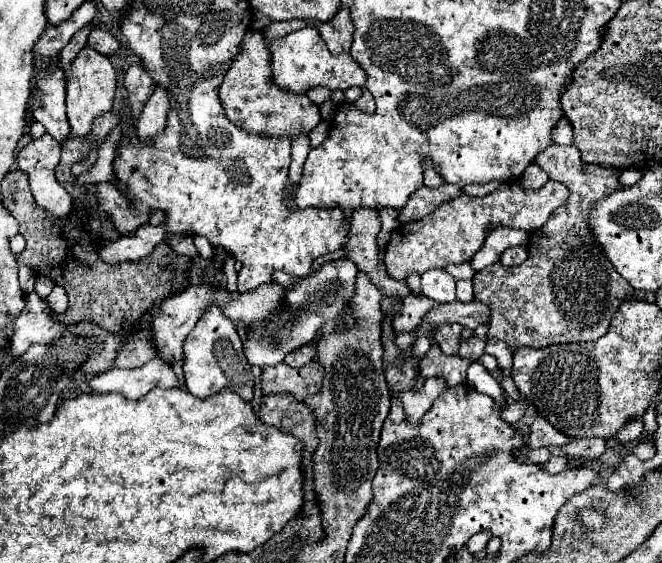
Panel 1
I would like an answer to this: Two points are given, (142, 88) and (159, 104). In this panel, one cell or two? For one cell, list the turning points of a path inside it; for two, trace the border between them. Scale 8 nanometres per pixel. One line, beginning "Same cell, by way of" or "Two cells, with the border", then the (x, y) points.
Two cells, with the border (135, 121), (138, 120), (138, 118), (141, 116), (143, 107), (145, 107), (147, 101), (149, 100), (149, 97), (151, 97), (153, 91), (156, 88)

